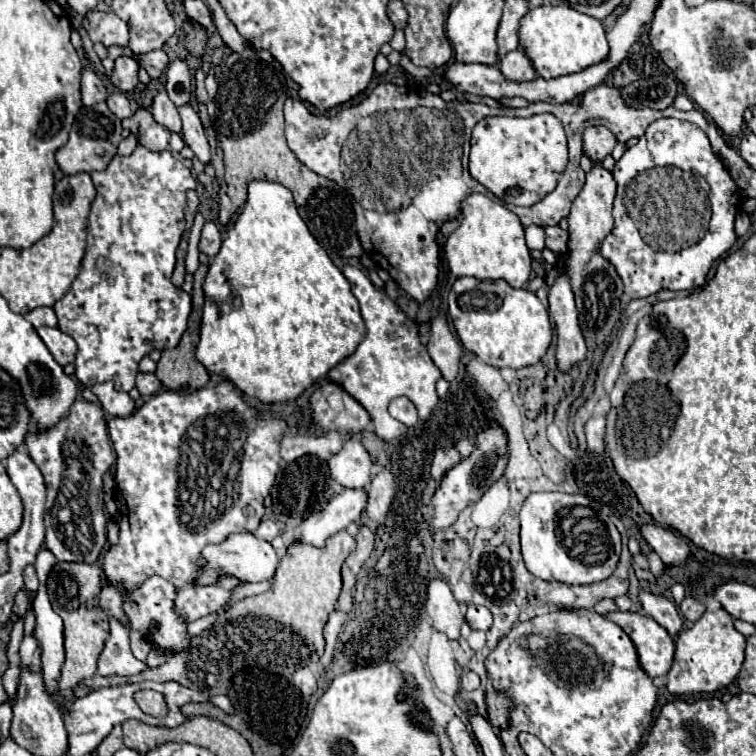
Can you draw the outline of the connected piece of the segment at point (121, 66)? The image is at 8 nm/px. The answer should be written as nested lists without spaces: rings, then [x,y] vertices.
[[[119,57],[115,59],[115,71],[111,75],[111,83],[119,89],[119,91],[133,91],[137,81],[137,73],[139,73],[139,65],[133,57]]]

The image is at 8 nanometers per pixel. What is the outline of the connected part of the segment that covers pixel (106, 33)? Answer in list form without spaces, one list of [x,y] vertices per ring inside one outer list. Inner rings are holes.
[[[91,11],[83,17],[83,27],[93,43],[103,43],[105,47],[119,45],[125,47],[129,41],[127,23],[115,17],[111,11]]]

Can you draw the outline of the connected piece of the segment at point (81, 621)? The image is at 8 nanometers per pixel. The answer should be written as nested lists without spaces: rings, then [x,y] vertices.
[[[55,563],[47,577],[47,595],[53,611],[63,619],[65,637],[65,663],[57,679],[59,689],[71,689],[81,679],[93,677],[97,671],[97,657],[107,639],[107,615],[99,607],[101,593],[101,567],[87,563]]]

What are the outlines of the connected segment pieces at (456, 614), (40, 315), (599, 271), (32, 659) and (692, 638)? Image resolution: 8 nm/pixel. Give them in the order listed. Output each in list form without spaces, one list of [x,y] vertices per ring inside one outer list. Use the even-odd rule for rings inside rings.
[[[431,581],[427,589],[427,603],[425,609],[433,621],[433,627],[441,633],[445,633],[451,641],[457,641],[463,613],[459,609],[459,603],[453,599],[453,593],[445,581]]]
[[[37,307],[33,311],[29,311],[25,315],[25,319],[33,325],[33,327],[41,327],[41,325],[47,325],[47,327],[55,327],[57,325],[57,317],[53,313],[51,307]]]
[[[593,163],[591,171],[587,173],[585,185],[579,191],[579,195],[573,201],[571,213],[567,217],[569,221],[569,273],[571,273],[571,285],[579,309],[579,325],[583,329],[583,335],[589,345],[603,343],[607,335],[613,331],[615,323],[619,321],[619,297],[623,295],[623,283],[619,281],[619,275],[603,257],[599,255],[599,245],[603,237],[613,229],[613,217],[611,217],[611,205],[615,197],[615,179],[611,171],[607,171],[601,163]]]
[[[27,635],[21,641],[21,649],[19,649],[21,661],[23,665],[27,665],[29,669],[39,669],[41,667],[41,645],[35,639],[35,635]]]
[[[725,609],[705,611],[699,621],[683,629],[675,643],[675,661],[667,673],[667,691],[681,695],[709,695],[735,681],[745,661],[745,637],[735,631],[733,617]]]

